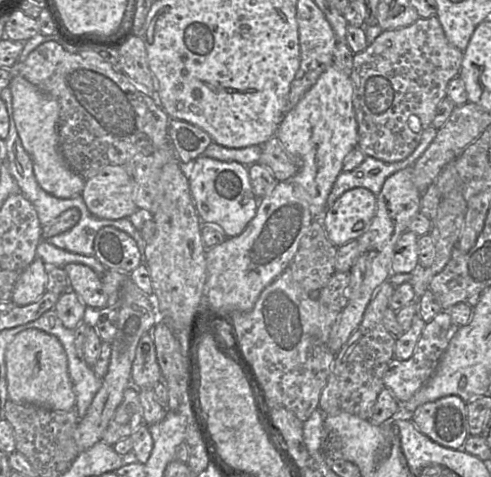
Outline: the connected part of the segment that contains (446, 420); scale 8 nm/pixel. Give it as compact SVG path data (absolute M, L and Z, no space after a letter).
M446 396L419 406L410 420L417 429L441 446L461 449L470 436L467 403L459 396Z

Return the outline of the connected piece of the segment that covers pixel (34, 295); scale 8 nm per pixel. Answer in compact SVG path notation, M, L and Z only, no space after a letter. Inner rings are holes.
M42 260L33 261L16 281L10 301L25 306L40 299L47 291L48 272Z

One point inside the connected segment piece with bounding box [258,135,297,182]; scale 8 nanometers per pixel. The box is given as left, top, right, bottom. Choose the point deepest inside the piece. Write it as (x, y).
(273, 156)

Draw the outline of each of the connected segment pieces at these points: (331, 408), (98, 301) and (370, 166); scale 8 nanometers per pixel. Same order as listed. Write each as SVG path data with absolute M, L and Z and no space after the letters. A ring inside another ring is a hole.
M383 282L373 292L363 319L347 342L335 354L330 375L319 401L319 409L326 415L349 413L360 419L370 419L380 392L385 389L384 374L394 358L396 339L386 330L383 317L395 287Z
M80 264L63 266L68 274L68 290L74 291L80 300L91 308L104 308L109 298L104 294L100 274Z
M433 127L427 128L413 153L402 161L384 163L376 158L366 156L362 163L355 169L349 172L342 171L335 180L329 193L327 207L332 206L343 193L353 188L363 187L377 196L389 176L399 170L414 166L416 160L434 140L436 134L437 129Z

